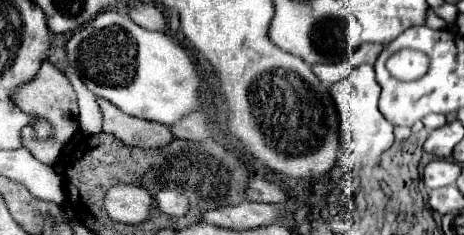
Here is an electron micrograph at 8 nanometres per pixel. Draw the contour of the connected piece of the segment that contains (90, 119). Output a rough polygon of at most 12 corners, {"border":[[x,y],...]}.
{"border":[[72,67],[63,73],[69,78],[80,104],[80,130],[102,132],[102,112],[96,96],[84,90]]}

